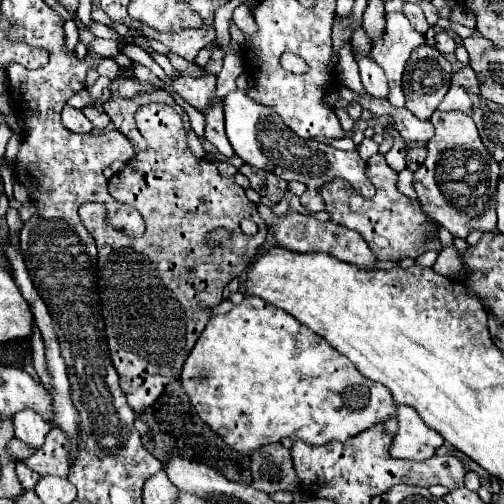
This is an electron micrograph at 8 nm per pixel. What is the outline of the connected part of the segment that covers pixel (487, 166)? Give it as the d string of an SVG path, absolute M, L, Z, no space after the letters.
M436 111L430 117L436 133L428 143L428 157L414 173L414 189L422 211L452 235L466 239L472 229L496 229L496 185L500 165L482 145L476 125L462 111Z

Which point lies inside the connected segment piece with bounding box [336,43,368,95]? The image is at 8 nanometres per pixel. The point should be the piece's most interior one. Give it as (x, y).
(347, 69)

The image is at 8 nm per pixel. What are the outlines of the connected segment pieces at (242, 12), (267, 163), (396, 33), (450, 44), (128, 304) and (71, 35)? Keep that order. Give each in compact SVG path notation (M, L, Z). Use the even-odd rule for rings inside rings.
M238 5L236 9L234 9L234 23L236 23L236 27L244 33L244 35L254 35L256 33L256 23L254 23L254 19L252 19L252 13L250 13L250 9L246 7L246 5Z
M236 89L226 97L224 105L226 113L226 135L230 139L230 145L234 153L246 163L256 169L270 171L284 181L300 181L308 187L306 195L300 197L302 207L308 213L318 213L324 209L324 201L320 199L320 187L326 181L332 181L334 177L346 179L360 195L372 197L374 185L364 175L366 163L360 159L358 151L338 151L328 145L316 143L316 141L302 141L294 131L290 131L282 119L276 115L274 109L262 107L260 103L252 101L244 91Z
M388 13L386 15L384 37L372 47L372 55L374 55L374 61L386 73L394 107L404 107L402 71L410 59L410 53L424 43L426 43L424 35L420 35L410 25L410 21L406 19L404 13Z
M442 31L442 33L436 33L436 49L440 49L442 53L454 53L456 43L446 31Z
M160 103L144 105L136 113L136 123L138 131L144 135L150 147L146 151L140 151L132 161L126 163L122 171L118 171L108 181L108 191L118 201L128 203L140 211L146 223L146 233L140 239L130 239L128 235L114 231L110 225L104 223L104 203L84 203L78 213L98 245L98 287L110 357L120 375L120 387L130 407L140 413L160 397L160 393L172 379L180 377L190 349L212 317L212 307L224 301L224 287L232 279L240 277L246 271L250 259L256 257L256 251L262 245L268 227L258 215L256 205L248 201L244 189L238 187L232 177L222 177L216 171L214 163L198 159L190 153L190 149L186 147L186 131L182 127L182 119L172 107ZM242 219L252 219L258 225L258 233L252 237L244 235L240 231ZM216 229L230 231L230 237L224 243L210 247L206 243L208 233ZM200 303L206 303L208 309L200 309Z
M66 19L66 39L68 39L68 47L76 49L78 43L78 27L74 23L74 19Z

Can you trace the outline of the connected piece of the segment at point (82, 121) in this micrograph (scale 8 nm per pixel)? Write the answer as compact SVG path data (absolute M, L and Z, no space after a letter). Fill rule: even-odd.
M66 105L62 111L62 123L66 129L74 133L90 133L94 129L92 123L86 119L86 115L80 109L74 109L70 105Z

